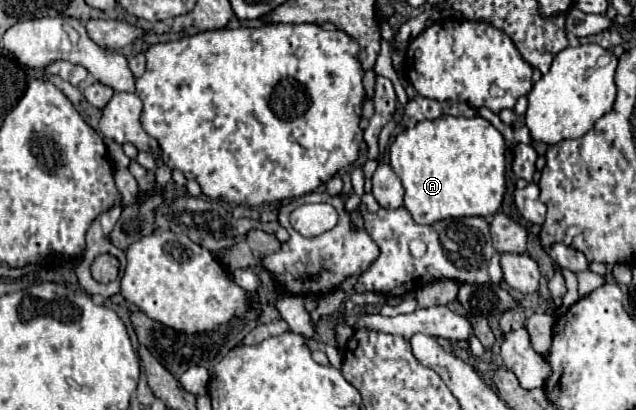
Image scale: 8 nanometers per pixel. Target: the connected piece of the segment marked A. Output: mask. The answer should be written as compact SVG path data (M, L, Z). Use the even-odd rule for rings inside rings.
M441 116L423 120L413 128L405 128L389 146L389 164L401 178L405 188L405 208L417 224L433 224L445 218L461 216L493 216L497 214L505 194L505 138L485 118L473 116Z

